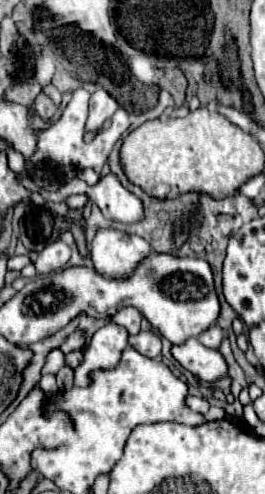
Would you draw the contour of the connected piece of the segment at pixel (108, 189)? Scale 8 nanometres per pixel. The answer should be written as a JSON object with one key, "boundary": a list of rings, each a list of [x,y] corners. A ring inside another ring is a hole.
{"boundary":[[[104,176],[96,186],[90,188],[88,198],[98,204],[108,220],[116,222],[136,222],[142,220],[142,202],[128,192],[116,176]]]}

